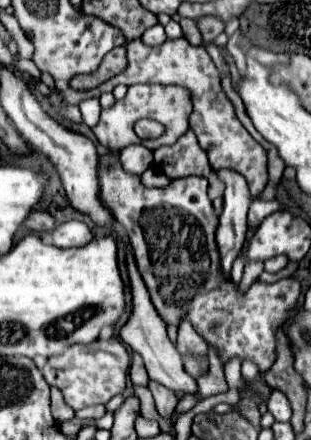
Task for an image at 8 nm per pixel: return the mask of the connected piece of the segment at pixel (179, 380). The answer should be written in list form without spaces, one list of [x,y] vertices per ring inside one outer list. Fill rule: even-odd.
[[[127,252],[127,276],[129,276],[129,284],[131,284],[131,316],[125,322],[125,326],[119,330],[121,340],[143,356],[145,368],[147,368],[147,374],[149,374],[151,380],[163,384],[165,388],[169,388],[173,392],[197,394],[197,380],[191,378],[191,374],[187,374],[183,370],[181,354],[177,352],[175,344],[169,340],[167,326],[159,318],[155,306],[149,300],[149,292],[145,288],[145,282],[141,280],[141,274],[137,272],[137,264],[135,264],[135,258],[133,258],[131,252]]]

